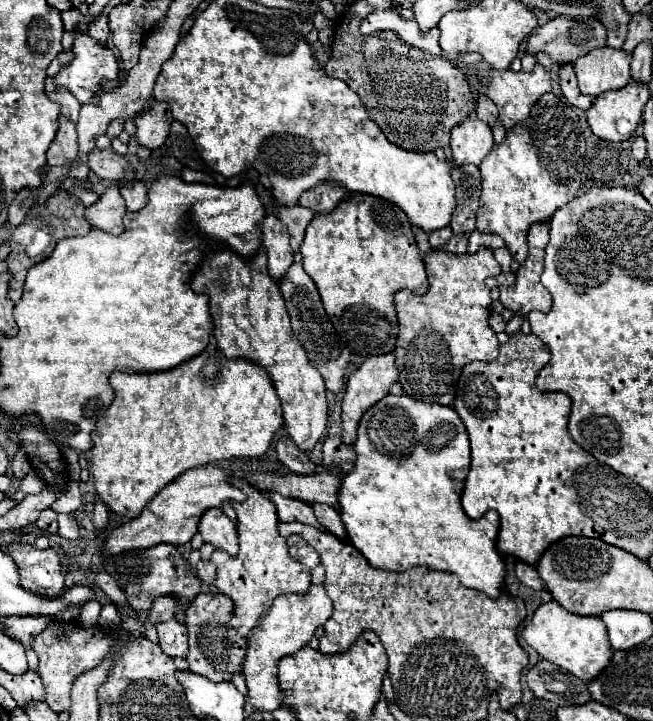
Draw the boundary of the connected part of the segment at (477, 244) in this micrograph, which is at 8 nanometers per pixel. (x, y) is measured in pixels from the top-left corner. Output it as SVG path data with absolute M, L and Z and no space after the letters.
M473 232L473 236L469 238L469 246L467 246L467 254L475 254L479 248L503 248L503 240L495 234L481 234L481 232Z

